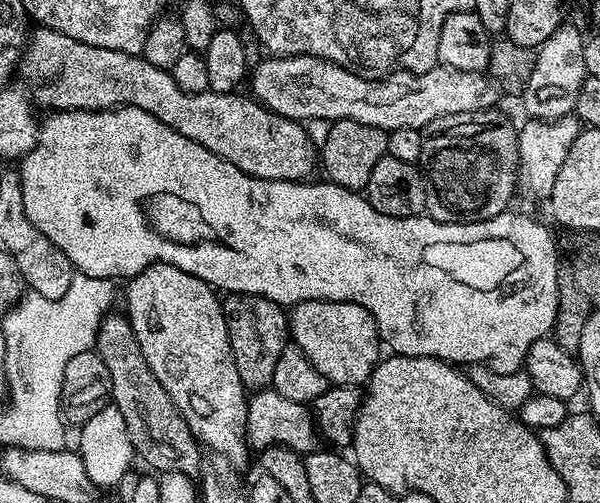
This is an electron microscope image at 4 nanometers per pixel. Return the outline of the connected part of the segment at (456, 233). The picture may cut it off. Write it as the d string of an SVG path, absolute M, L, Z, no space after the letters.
M71 108L69 110L54 110L49 113L50 116L45 121L41 121L38 129L38 144L34 149L20 160L20 175L22 177L22 189L24 190L24 210L28 214L28 222L32 222L32 226L36 226L36 230L40 230L40 234L44 234L48 238L48 242L52 242L59 250L70 259L71 264L81 275L91 276L92 278L100 278L101 280L114 280L123 276L129 278L140 274L150 264L171 264L180 270L184 270L188 274L192 274L196 278L200 278L205 284L213 286L219 293L222 294L252 294L260 298L268 298L272 302L283 306L293 306L300 302L308 302L309 300L331 300L332 302L352 302L364 306L364 310L368 310L374 315L374 321L378 327L378 339L383 345L390 347L391 353L399 356L435 356L438 360L445 360L447 364L455 366L469 366L472 364L484 364L491 368L496 374L512 374L519 371L526 363L526 355L532 346L532 342L541 340L551 335L554 319L558 313L558 294L560 285L558 285L558 248L554 245L554 236L542 224L537 224L530 216L525 216L522 212L514 212L515 210L507 210L493 216L487 220L480 222L472 222L471 224L441 224L439 220L433 220L429 214L421 216L389 216L388 214L380 214L376 209L366 201L365 195L353 192L347 188L340 187L339 184L331 184L329 182L321 182L322 184L314 184L315 182L299 182L296 180L265 180L264 178L256 178L249 176L244 170L240 170L232 162L228 162L224 158L220 158L216 154L212 154L212 150L208 150L204 146L200 146L196 142L192 142L192 138L184 138L184 134L180 134L176 130L172 130L168 126L164 126L164 122L160 122L160 118L152 118L152 114L148 114L139 108L111 108L101 112L93 112L92 110L80 110L79 108Z

